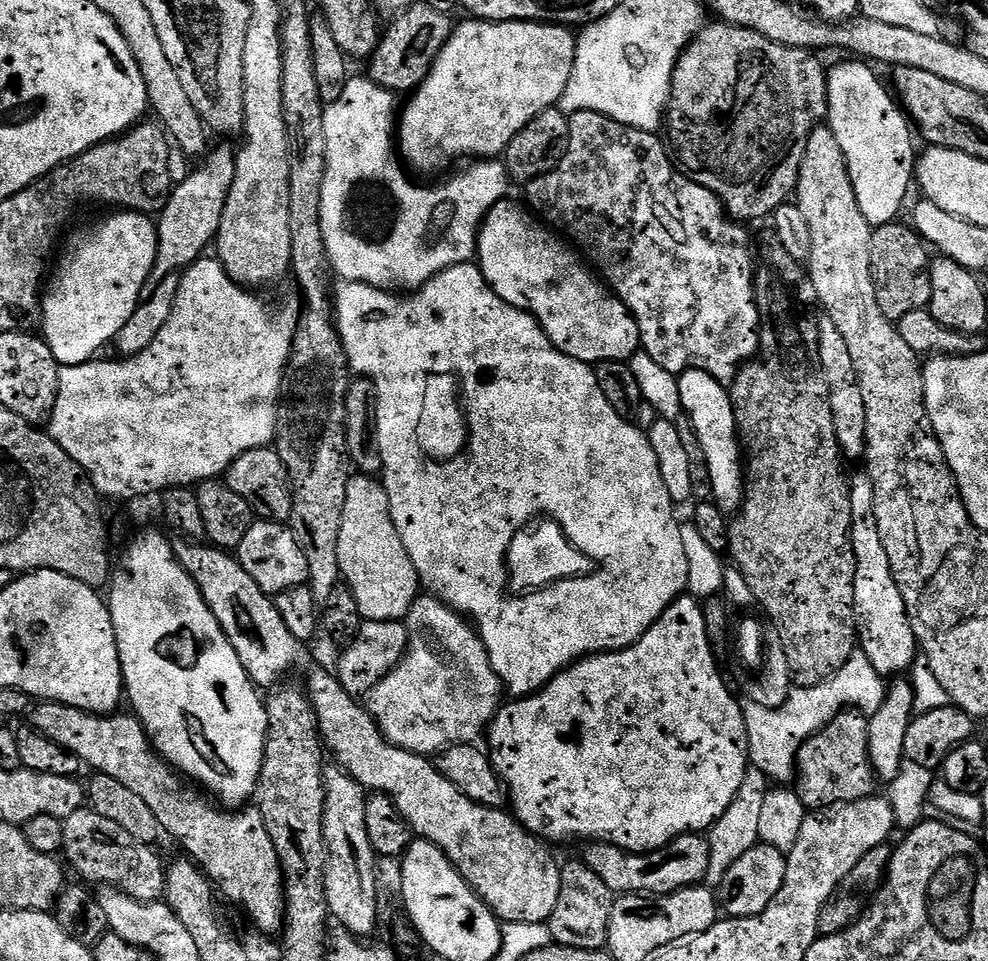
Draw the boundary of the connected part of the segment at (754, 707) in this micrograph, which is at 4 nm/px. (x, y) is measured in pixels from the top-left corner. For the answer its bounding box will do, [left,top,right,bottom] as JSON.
[744,651,885,782]

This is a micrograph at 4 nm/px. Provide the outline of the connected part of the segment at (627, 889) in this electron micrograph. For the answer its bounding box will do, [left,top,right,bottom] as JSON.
[582,834,710,896]

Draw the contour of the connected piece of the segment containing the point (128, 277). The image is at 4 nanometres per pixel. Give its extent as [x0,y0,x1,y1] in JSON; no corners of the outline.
[40,210,159,366]

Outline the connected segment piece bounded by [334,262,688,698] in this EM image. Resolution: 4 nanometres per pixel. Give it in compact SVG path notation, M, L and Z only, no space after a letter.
M479 263L450 266L411 294L383 292L369 284L341 283L334 292L334 323L353 373L372 381L376 387L374 443L384 463L382 483L398 538L402 538L402 546L406 546L406 554L410 554L410 562L414 562L421 585L474 625L501 685L507 691L509 688L513 697L523 698L539 692L569 664L585 656L630 647L646 635L679 596L688 592L681 521L676 520L677 509L666 490L666 482L662 482L658 458L654 458L647 435L606 402L593 365L559 352L530 313L498 298L486 282Z

